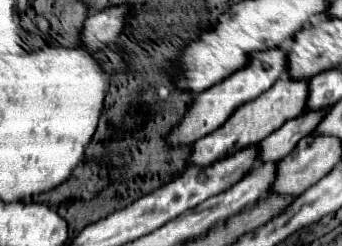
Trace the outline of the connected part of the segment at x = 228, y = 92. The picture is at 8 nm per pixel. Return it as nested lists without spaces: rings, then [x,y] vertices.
[[[267,49],[267,51],[259,51],[259,53],[251,53],[249,61],[243,69],[231,73],[229,77],[225,77],[223,81],[215,83],[213,87],[205,89],[203,93],[199,93],[199,97],[195,99],[193,107],[189,109],[189,113],[183,117],[181,125],[177,129],[171,131],[169,135],[169,143],[171,145],[179,145],[179,143],[195,143],[197,139],[205,137],[207,133],[215,131],[217,127],[221,127],[227,117],[243,103],[259,97],[263,91],[267,91],[283,73],[287,71],[287,53],[283,49]]]

